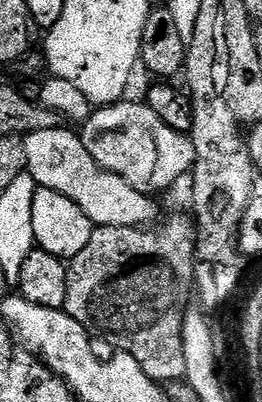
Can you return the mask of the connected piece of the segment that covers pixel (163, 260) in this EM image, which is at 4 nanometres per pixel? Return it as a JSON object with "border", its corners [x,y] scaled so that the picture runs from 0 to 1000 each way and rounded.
{"border":[[[672,535],[630,555],[599,552],[592,560],[542,565],[366,565],[355,572],[344,600],[328,600],[328,619],[298,629],[260,654],[260,729],[244,751],[240,771],[256,774],[267,789],[321,806],[340,818],[370,813],[412,833],[458,843],[454,871],[477,883],[504,883],[542,908],[542,918],[576,943],[615,958],[637,958],[698,945],[714,935],[710,878],[702,876],[702,786],[721,771],[718,751],[740,744],[740,706],[748,701],[748,557],[729,542],[698,545]]]}

